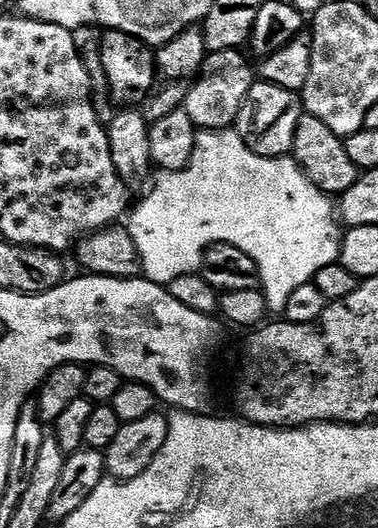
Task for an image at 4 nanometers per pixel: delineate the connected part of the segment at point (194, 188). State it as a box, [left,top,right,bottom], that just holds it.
[128,128,340,311]

